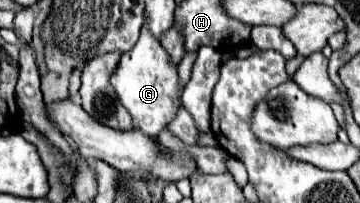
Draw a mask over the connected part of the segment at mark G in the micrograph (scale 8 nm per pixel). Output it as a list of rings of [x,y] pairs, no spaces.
[[[144,29],[134,49],[120,57],[110,77],[110,85],[114,87],[124,109],[132,115],[134,127],[150,137],[158,135],[164,129],[164,125],[168,125],[174,119],[176,109],[180,107],[176,97],[178,71],[176,67],[172,67],[172,63],[168,63],[168,55],[162,49],[162,45],[156,43],[156,39],[152,39],[152,35],[148,35],[148,31]]]

